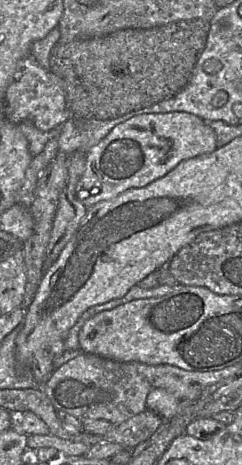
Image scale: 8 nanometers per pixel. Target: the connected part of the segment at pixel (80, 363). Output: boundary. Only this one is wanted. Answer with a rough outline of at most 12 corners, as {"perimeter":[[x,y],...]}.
{"perimeter":[[81,353],[39,387],[57,411],[113,425],[152,389],[132,363]]}

